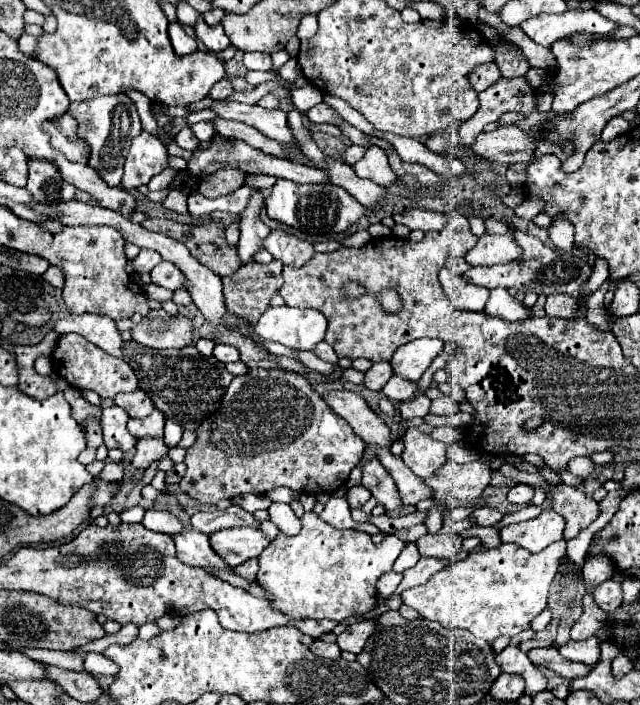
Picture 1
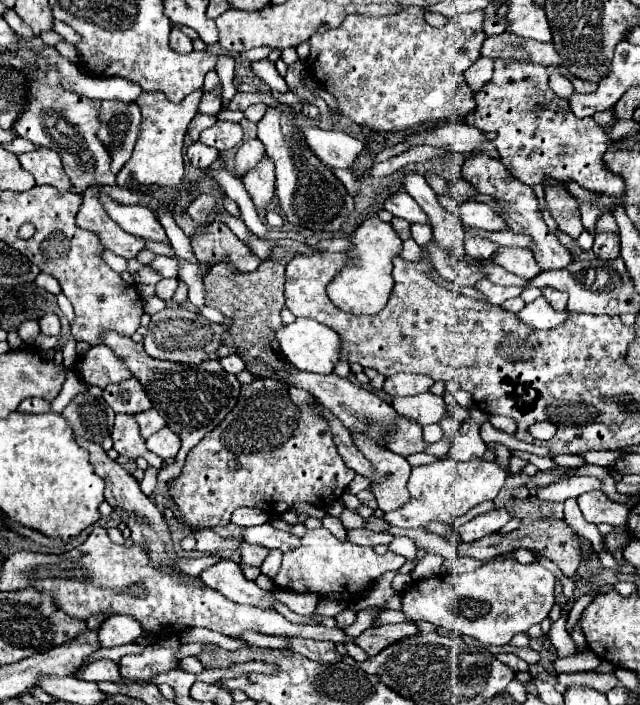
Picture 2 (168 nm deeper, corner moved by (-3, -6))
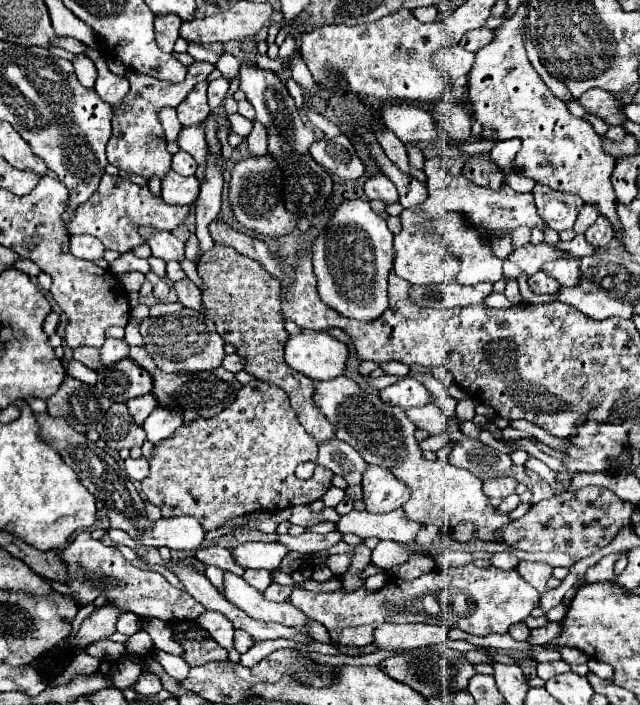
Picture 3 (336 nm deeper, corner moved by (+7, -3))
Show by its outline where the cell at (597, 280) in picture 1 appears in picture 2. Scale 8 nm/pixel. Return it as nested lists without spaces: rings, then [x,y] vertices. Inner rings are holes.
[[[616,232],[596,234],[592,252],[594,252],[598,258],[608,258],[608,260],[618,258],[618,256],[620,256],[620,236],[618,236]]]

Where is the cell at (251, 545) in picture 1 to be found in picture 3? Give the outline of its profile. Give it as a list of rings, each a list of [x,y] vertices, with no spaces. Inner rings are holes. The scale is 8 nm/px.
[[[194,517],[158,519],[152,531],[142,535],[144,545],[170,547],[172,551],[196,551],[202,545],[204,531]]]

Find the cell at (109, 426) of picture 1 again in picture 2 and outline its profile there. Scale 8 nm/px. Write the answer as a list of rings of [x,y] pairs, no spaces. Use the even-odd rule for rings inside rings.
[[[116,414],[112,440],[114,440],[114,448],[118,450],[120,456],[126,456],[126,458],[132,458],[132,460],[142,456],[142,458],[148,460],[150,466],[154,466],[154,468],[162,466],[162,460],[146,448],[146,442],[140,436],[140,428],[138,428],[138,422],[134,420],[134,416]]]

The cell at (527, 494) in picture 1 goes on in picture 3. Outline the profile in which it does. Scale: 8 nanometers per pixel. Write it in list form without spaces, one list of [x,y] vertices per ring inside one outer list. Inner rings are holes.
[[[498,477],[498,479],[484,481],[484,493],[488,497],[496,497],[496,499],[504,499],[504,497],[516,493],[516,487],[518,487],[518,481],[512,477]]]

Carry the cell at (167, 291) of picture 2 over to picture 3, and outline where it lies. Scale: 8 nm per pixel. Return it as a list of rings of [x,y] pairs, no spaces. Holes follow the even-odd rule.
[[[152,271],[146,275],[146,281],[150,281],[152,285],[154,285],[154,297],[158,297],[158,299],[164,299],[166,295],[168,295],[168,291],[170,291],[170,287],[168,287],[168,281],[166,279],[160,279],[160,277],[156,277]]]

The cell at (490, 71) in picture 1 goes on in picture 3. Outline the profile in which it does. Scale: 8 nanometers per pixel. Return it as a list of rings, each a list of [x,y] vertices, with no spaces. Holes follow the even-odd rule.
[[[446,47],[440,49],[434,57],[434,63],[446,73],[448,79],[460,79],[466,77],[474,65],[474,53],[464,51],[462,47]]]

